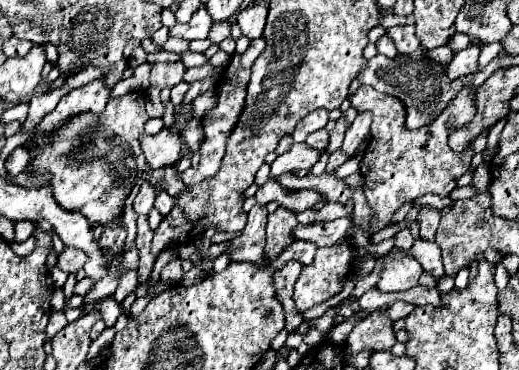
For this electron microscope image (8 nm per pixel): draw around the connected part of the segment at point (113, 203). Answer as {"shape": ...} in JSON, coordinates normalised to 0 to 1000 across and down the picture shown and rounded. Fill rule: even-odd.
{"shape":[[[272,243],[210,270],[195,308],[145,314],[137,341],[121,341],[121,351],[106,362],[94,389],[91,378],[56,389],[64,416],[56,454],[67,465],[98,465],[106,541],[125,568],[152,568],[168,584],[175,611],[214,600],[233,578],[245,524],[283,454],[268,384],[283,319],[279,249]],[[137,405],[145,405],[145,432],[129,432]]]}

